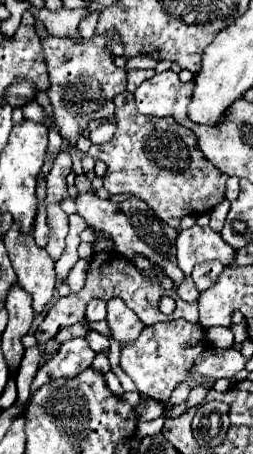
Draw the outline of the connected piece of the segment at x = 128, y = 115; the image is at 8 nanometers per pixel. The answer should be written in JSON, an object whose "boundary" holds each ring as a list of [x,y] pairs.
{"boundary":[[[124,91],[116,95],[116,135],[104,145],[92,145],[88,155],[106,163],[104,189],[110,195],[130,193],[144,199],[156,215],[170,227],[180,227],[182,217],[212,211],[226,199],[228,175],[220,173],[200,151],[190,129],[172,117],[146,117],[136,111],[134,95]]]}

